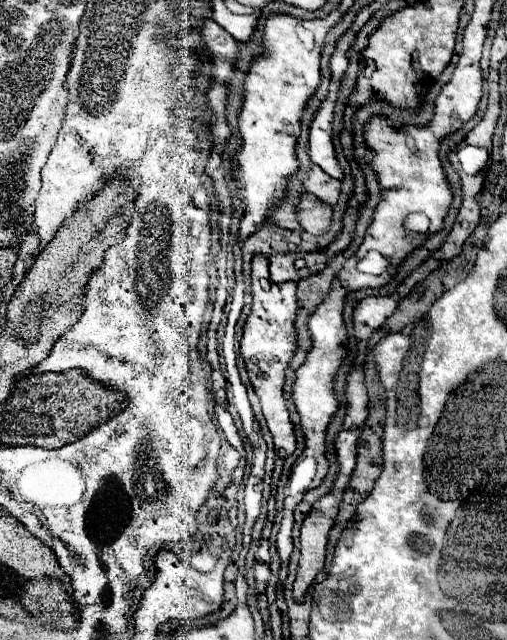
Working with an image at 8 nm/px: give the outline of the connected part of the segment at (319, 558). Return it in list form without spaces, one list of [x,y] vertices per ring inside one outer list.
[[[322,497],[314,503],[312,513],[302,523],[302,555],[294,581],[294,599],[298,603],[304,601],[308,587],[312,585],[318,571],[324,567],[330,527],[330,497]]]

